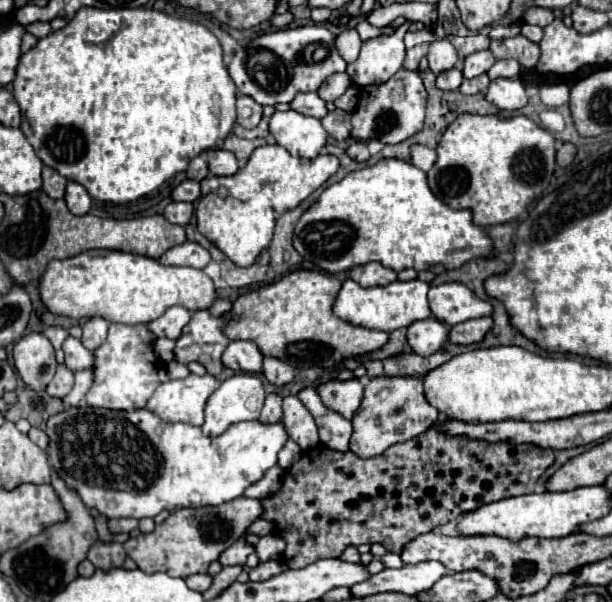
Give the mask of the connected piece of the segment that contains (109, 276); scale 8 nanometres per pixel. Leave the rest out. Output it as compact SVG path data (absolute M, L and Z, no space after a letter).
M93 249L69 259L53 259L39 277L39 297L43 305L63 317L91 319L103 317L117 323L149 323L165 309L181 305L189 311L209 309L215 301L215 285L205 271L189 267L167 267L157 259L135 253Z

